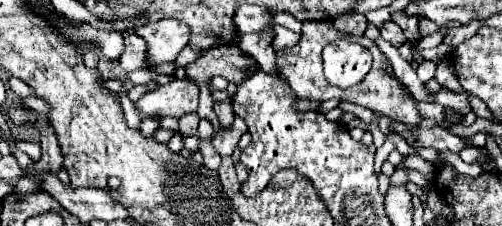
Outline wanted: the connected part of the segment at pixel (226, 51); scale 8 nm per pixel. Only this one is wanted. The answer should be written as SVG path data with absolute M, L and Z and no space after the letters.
M231 44L229 46L213 46L213 48L201 52L201 56L195 62L185 66L187 80L191 80L199 86L197 114L201 118L209 118L215 132L219 132L221 126L213 112L209 80L215 75L220 75L229 82L239 85L251 74L251 68L253 68L253 72L259 70L257 60L251 54L243 52L239 46L231 46Z

